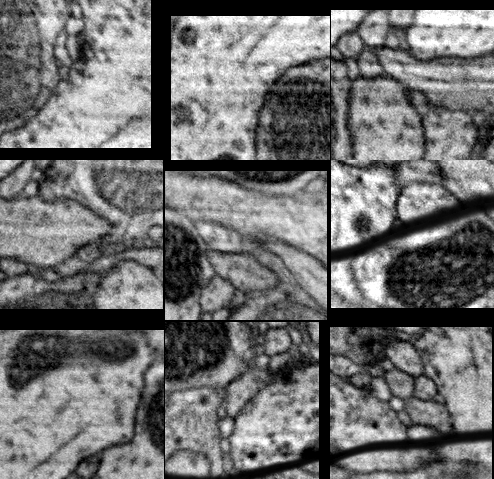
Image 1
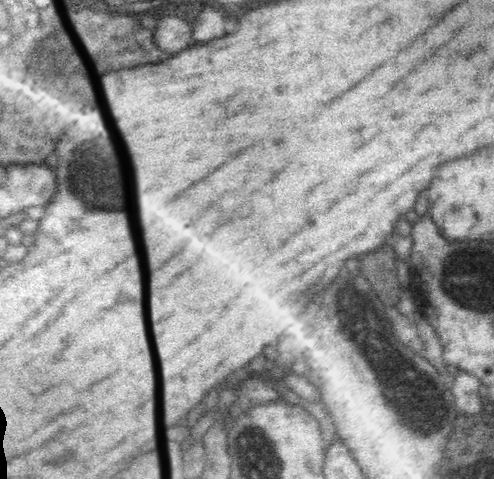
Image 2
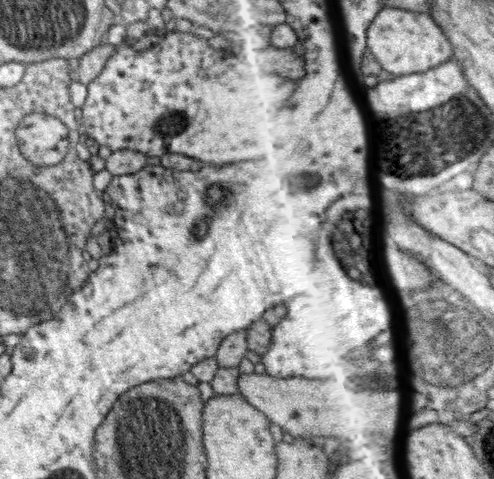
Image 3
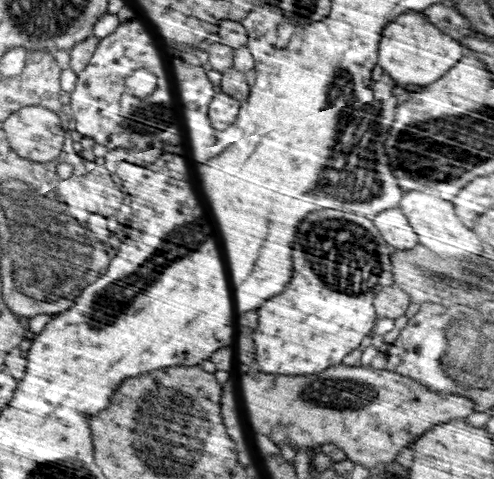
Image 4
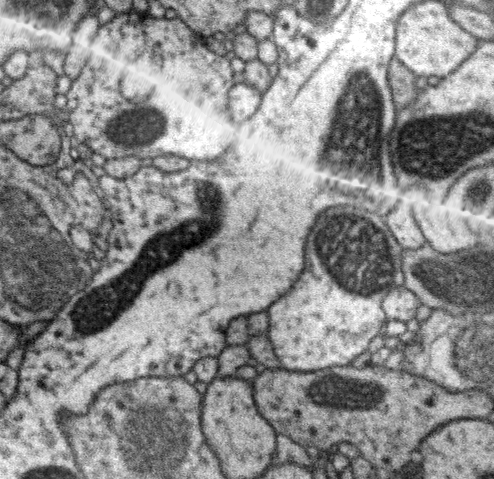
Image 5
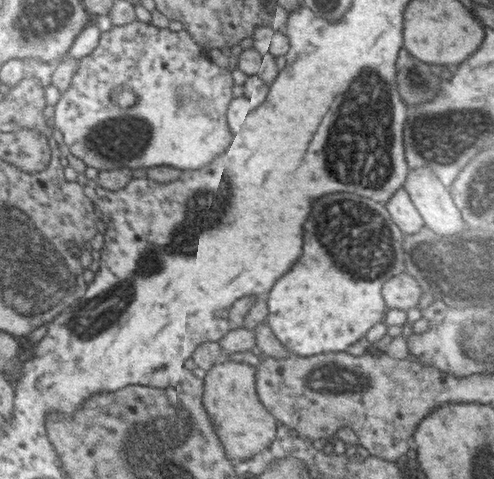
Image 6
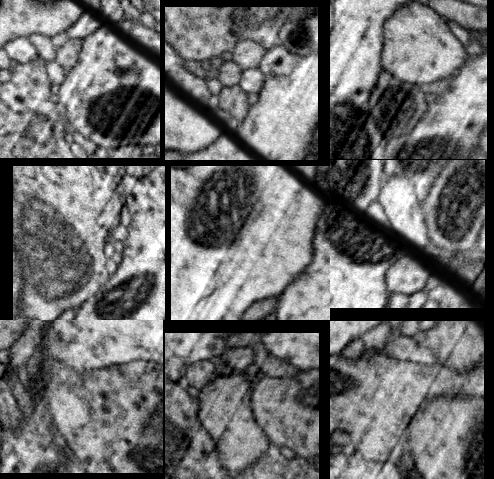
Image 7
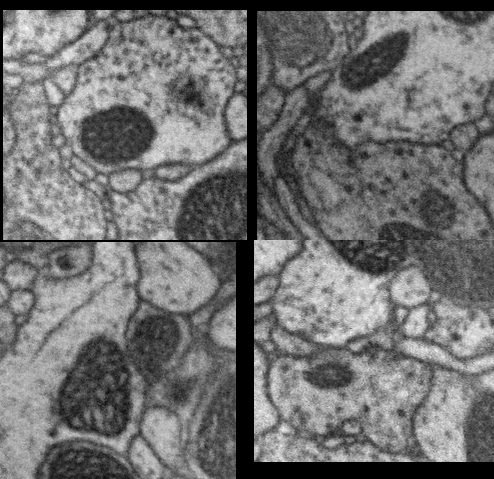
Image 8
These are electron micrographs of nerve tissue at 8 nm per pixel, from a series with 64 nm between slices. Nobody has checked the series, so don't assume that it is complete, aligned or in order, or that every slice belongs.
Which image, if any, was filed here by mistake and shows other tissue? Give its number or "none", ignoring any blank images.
2

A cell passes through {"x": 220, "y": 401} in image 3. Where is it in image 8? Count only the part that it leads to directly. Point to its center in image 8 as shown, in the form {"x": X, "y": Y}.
{"x": 490, "y": 167}

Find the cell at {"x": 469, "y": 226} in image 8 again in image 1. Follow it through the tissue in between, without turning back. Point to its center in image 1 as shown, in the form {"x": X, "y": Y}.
{"x": 304, "y": 141}

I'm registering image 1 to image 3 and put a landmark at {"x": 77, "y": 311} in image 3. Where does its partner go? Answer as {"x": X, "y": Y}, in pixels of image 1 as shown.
{"x": 51, "y": 120}

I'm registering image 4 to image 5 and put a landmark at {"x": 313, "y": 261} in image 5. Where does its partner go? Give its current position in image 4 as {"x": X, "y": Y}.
{"x": 302, "y": 262}

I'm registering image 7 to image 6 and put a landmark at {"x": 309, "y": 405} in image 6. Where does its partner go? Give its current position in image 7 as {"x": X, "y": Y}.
{"x": 302, "y": 422}

